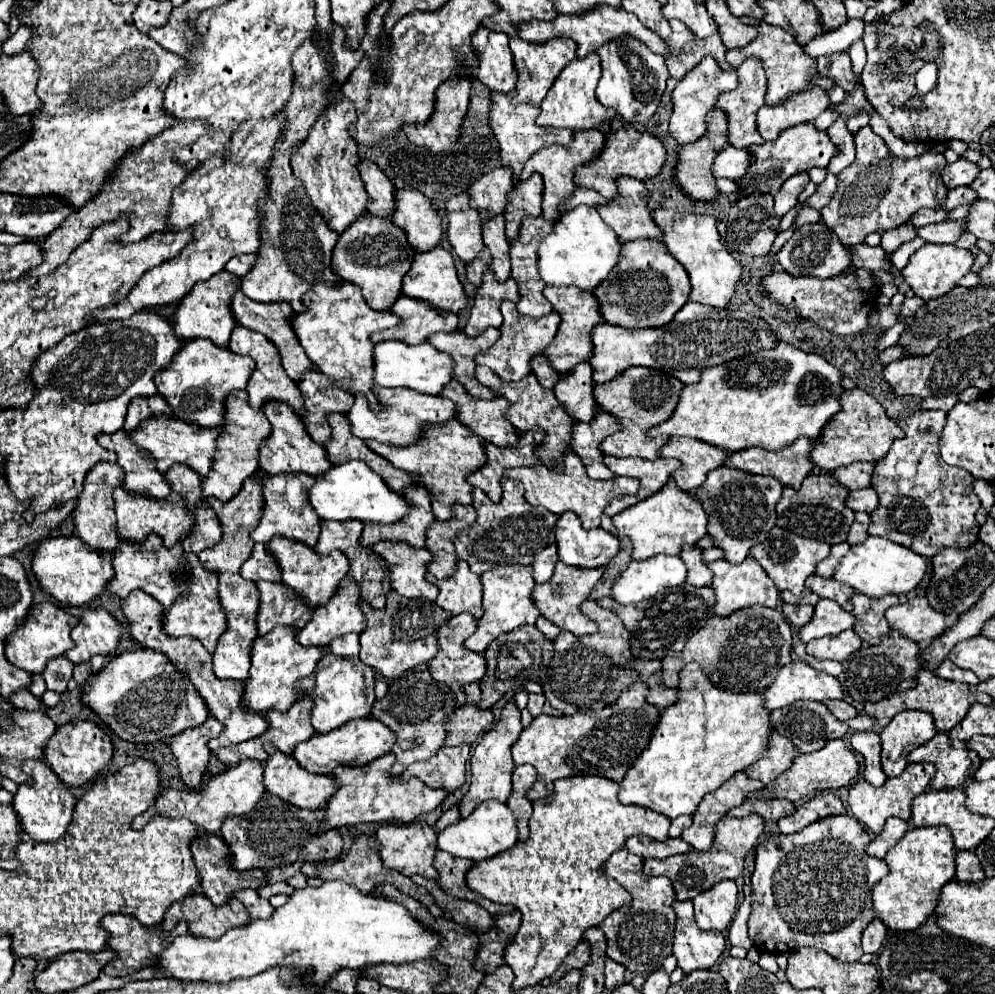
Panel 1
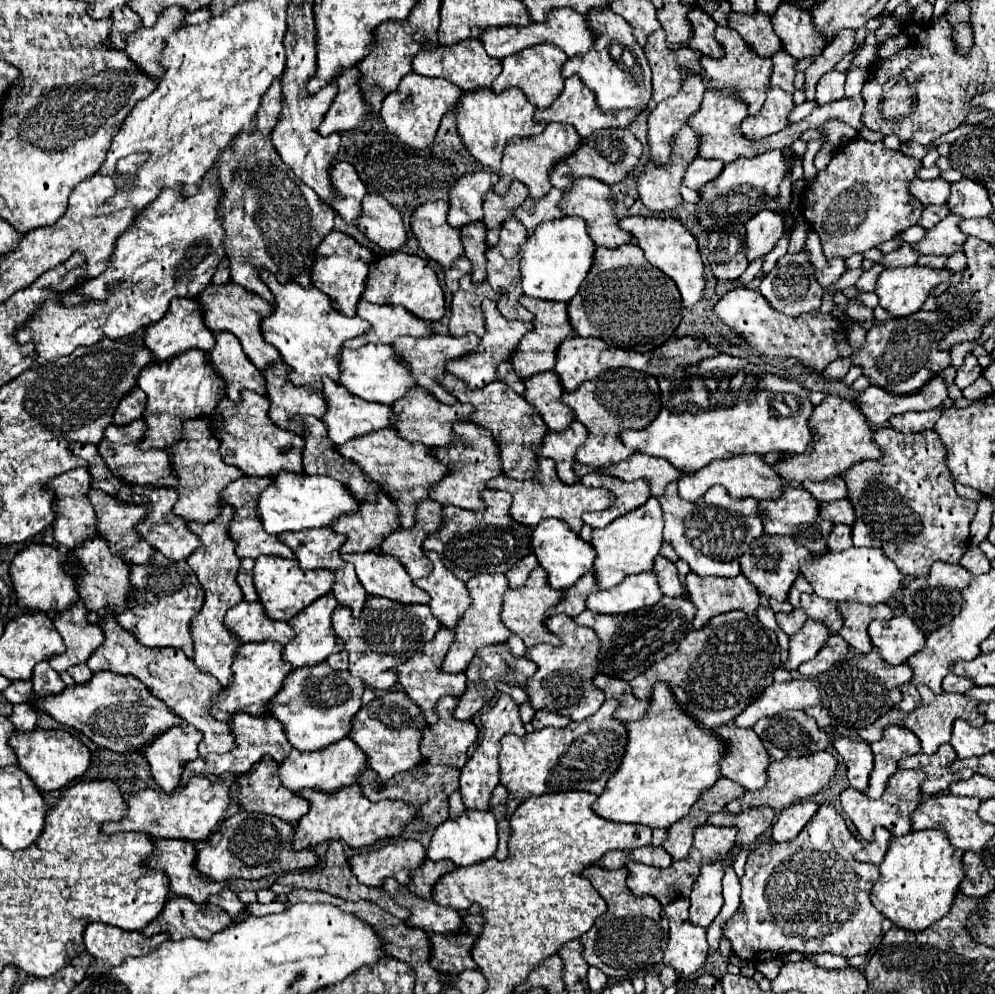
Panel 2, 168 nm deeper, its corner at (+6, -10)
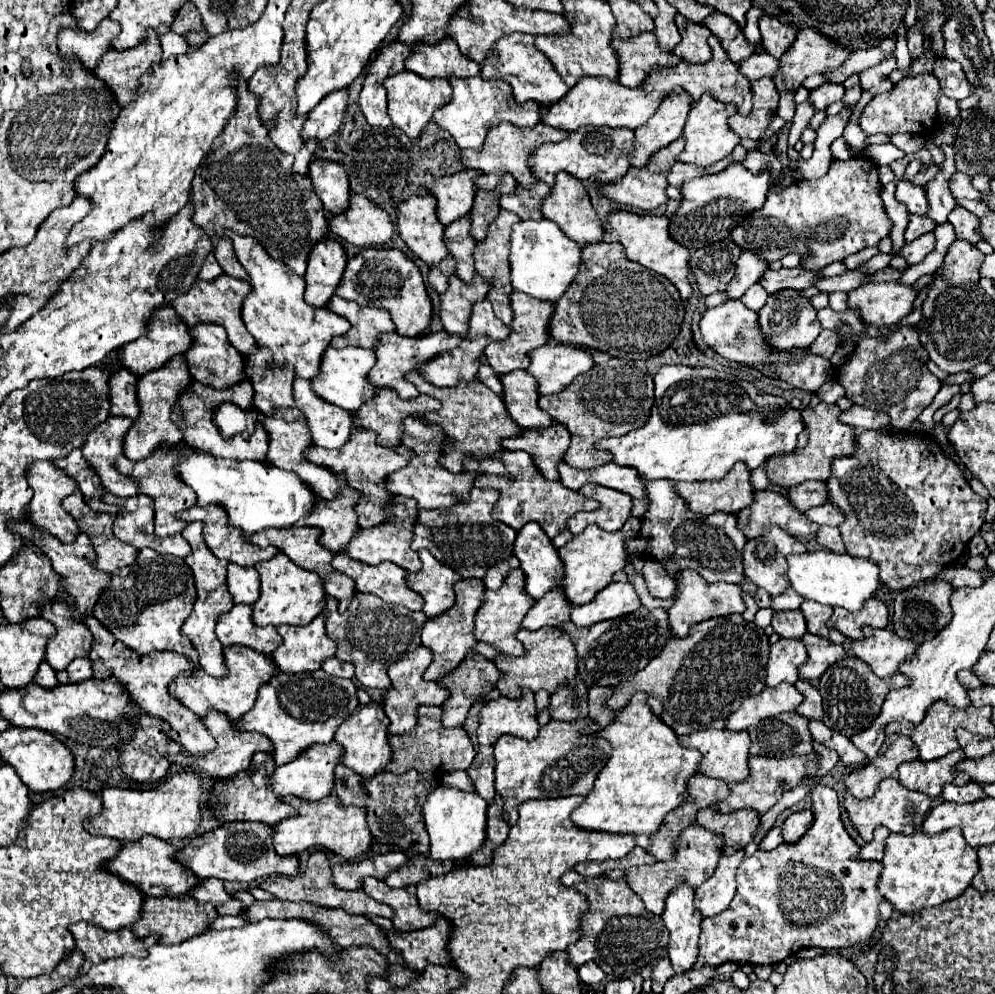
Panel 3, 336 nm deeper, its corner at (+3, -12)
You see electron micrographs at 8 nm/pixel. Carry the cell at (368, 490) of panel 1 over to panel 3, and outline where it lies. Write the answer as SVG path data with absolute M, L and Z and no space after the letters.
M183 442L179 450L179 462L175 466L181 482L185 482L197 496L197 506L217 504L225 508L229 526L239 528L245 534L255 534L265 528L291 528L299 518L311 512L317 500L307 484L303 484L293 472L265 466L253 460L225 460L209 456L197 448L187 454Z

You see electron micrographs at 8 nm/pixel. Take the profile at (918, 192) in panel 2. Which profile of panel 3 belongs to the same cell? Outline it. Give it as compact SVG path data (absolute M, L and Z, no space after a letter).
M899 180L897 182L897 190L895 190L895 198L907 206L909 214L919 214L923 216L927 212L927 196L925 190L919 186L913 186L907 180Z

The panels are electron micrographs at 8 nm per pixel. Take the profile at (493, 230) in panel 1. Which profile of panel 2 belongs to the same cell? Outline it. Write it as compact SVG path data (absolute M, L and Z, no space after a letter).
M472 222L462 228L464 254L472 260L472 282L486 280L486 226L482 222Z

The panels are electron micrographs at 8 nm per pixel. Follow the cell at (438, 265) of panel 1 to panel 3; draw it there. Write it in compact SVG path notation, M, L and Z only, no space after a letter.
M365 248L357 256L349 258L345 278L341 278L335 294L361 306L387 308L387 312L393 316L393 324L397 324L399 336L419 336L425 332L431 320L431 300L427 296L423 276L419 268L405 254L401 254L401 250Z

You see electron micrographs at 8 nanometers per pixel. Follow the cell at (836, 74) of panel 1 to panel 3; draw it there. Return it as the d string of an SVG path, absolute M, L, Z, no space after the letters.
M821 84L819 88L809 92L809 100L815 110L825 110L829 104L839 102L843 98L845 90L841 84Z

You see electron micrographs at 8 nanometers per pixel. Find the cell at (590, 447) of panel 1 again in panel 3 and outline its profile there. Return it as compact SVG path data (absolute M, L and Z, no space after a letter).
M551 422L551 426L547 428L539 428L539 430L529 428L519 432L513 438L505 438L503 448L527 452L547 480L557 480L559 478L557 464L563 460L563 454L569 448L569 442L571 442L571 436L567 428L557 422Z

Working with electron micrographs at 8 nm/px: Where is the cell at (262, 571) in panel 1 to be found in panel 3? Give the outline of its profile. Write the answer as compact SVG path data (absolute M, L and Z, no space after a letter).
M229 562L227 588L235 604L253 604L259 598L259 574L255 568L243 568Z

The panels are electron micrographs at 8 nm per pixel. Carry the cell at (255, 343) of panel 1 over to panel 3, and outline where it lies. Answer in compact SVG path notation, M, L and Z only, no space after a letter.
M197 324L193 328L189 328L191 334L191 348L185 352L185 360L189 364L189 372L195 380L199 380L201 384L209 384L215 388L229 388L241 380L247 380L245 372L243 372L243 356L229 344L227 340L227 332L225 328L217 326L217 324Z

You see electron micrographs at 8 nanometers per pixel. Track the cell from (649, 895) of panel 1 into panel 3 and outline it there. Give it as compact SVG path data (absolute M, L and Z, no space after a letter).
M573 870L561 876L561 884L583 892L589 900L589 910L581 916L581 936L567 948L569 962L579 968L581 964L595 960L603 972L613 978L639 974L647 966L655 966L661 958L667 956L669 932L661 920L645 910L641 900L629 890L625 880L609 880L605 876L585 878Z

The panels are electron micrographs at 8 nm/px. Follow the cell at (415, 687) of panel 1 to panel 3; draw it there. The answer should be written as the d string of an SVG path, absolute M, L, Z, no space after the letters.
M369 702L367 706L357 706L357 710L337 728L333 740L343 746L343 756L341 762L349 768L353 768L359 776L373 778L377 772L383 770L383 766L391 760L391 748L387 742L387 726L389 720L377 702Z

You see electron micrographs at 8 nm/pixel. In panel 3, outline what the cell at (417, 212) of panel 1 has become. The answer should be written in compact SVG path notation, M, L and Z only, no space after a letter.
M351 194L347 210L329 216L329 232L359 248L385 248L393 234L393 222L377 204L361 194Z

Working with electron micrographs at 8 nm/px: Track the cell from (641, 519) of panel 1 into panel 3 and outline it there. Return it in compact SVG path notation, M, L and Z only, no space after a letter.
M629 518L625 522L625 526L613 534L601 530L597 524L589 524L581 534L573 536L571 542L557 548L557 554L563 562L563 572L565 572L563 582L559 586L565 594L565 600L571 606L581 606L581 604L593 600L595 594L605 588L605 584L611 584L611 576L615 572L623 570L623 566L625 566L625 558L627 558L627 552L623 548L625 538L635 538L639 534L639 530L641 530L639 518Z

